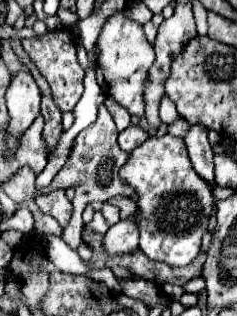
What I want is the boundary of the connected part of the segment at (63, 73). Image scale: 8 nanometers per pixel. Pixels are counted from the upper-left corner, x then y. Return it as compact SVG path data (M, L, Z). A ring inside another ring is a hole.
M60 28L60 30L46 32L46 34L36 36L36 38L24 38L22 46L28 52L28 56L32 58L32 62L38 66L40 74L48 80L56 106L62 112L74 110L76 102L80 100L80 96L84 92L84 84L82 84L84 82L84 70L76 58L76 34L68 28Z

